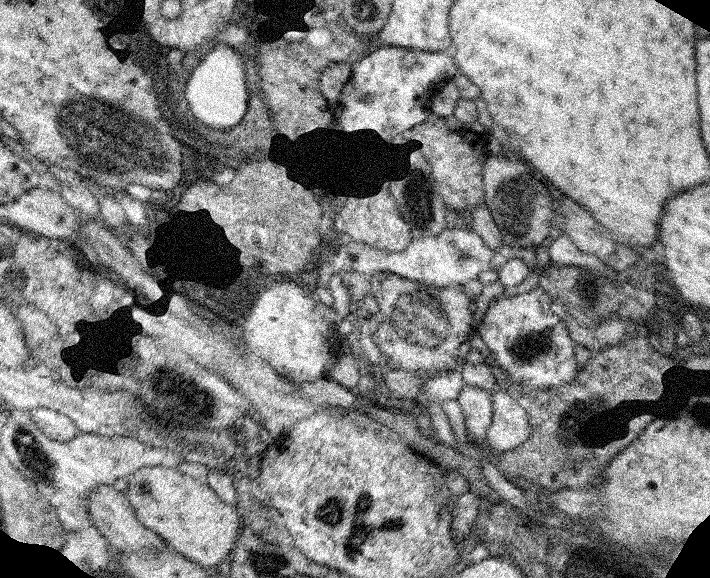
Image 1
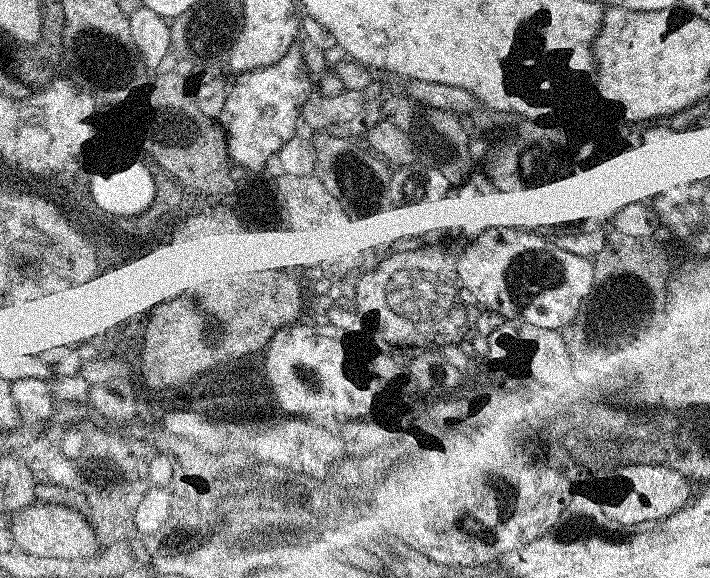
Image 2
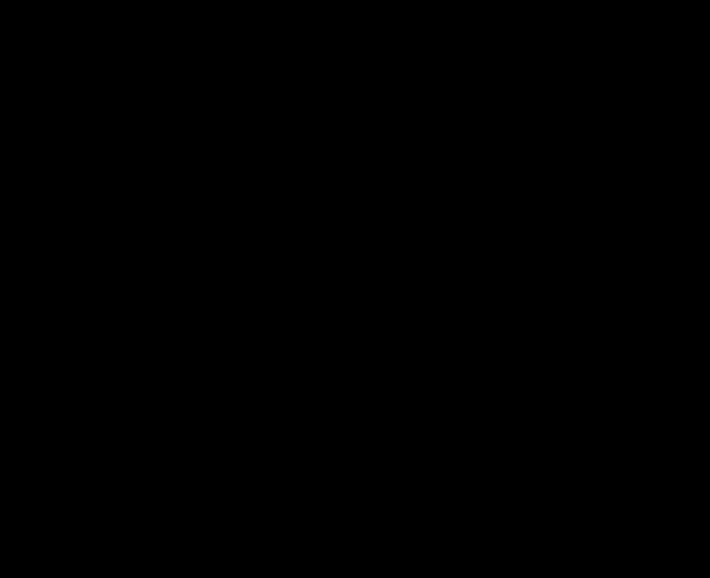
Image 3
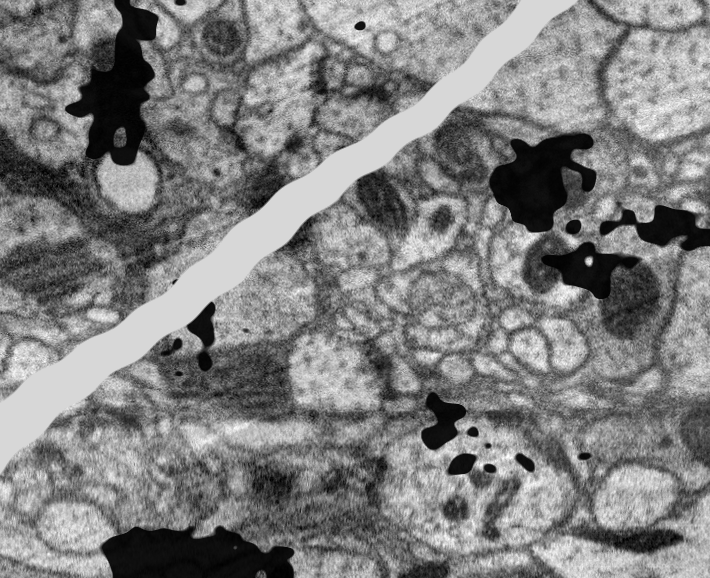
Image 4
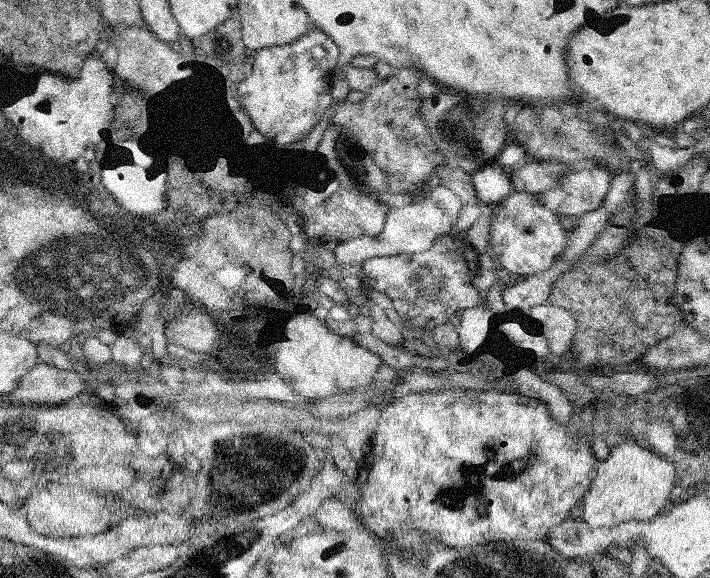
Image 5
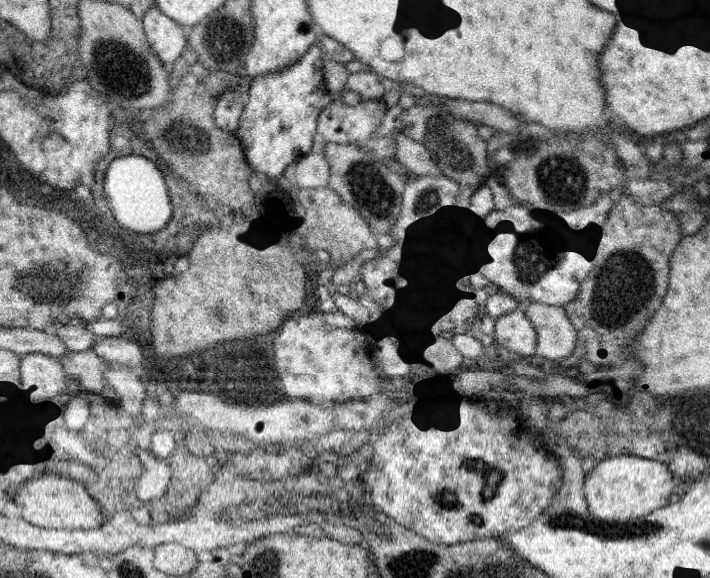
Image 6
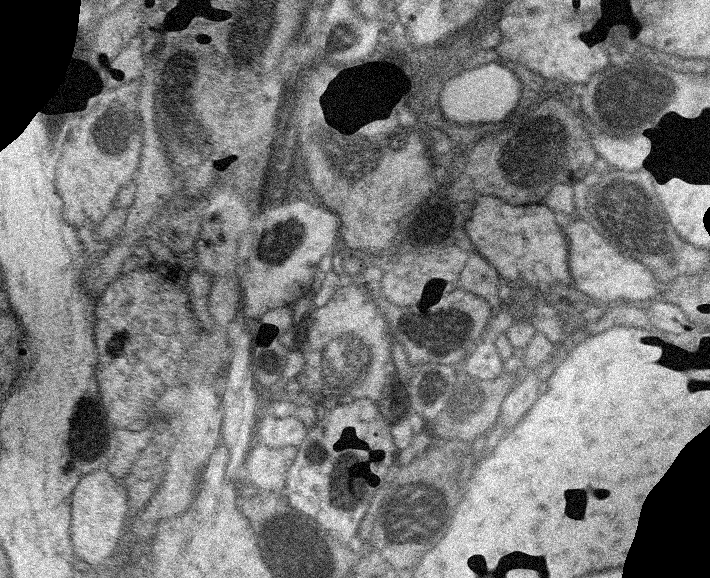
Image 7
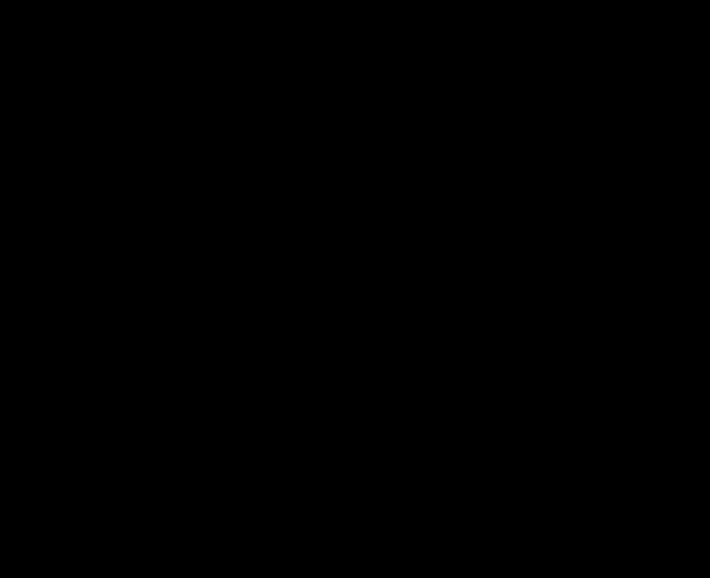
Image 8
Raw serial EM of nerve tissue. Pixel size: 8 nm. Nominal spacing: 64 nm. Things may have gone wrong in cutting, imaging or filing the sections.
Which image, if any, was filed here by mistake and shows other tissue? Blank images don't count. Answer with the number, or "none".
none

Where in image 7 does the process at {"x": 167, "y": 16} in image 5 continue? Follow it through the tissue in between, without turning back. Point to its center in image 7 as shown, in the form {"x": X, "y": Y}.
{"x": 630, "y": 154}

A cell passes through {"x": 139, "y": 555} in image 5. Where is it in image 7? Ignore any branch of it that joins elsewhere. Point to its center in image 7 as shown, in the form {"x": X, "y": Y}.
{"x": 129, "y": 64}

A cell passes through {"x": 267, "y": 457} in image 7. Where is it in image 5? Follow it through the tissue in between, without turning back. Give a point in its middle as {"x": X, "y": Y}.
{"x": 557, "y": 323}

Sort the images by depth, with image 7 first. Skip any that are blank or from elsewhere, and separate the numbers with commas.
7, 2, 6, 4, 1, 5

